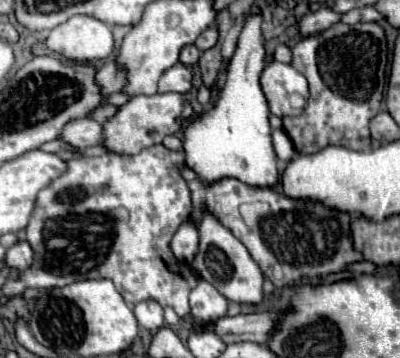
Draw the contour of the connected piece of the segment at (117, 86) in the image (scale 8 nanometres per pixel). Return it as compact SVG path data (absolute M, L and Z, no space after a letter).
M109 60L109 62L99 66L95 80L97 80L97 84L101 86L103 92L115 94L115 92L121 92L125 88L127 72L123 68L119 68L119 64L115 60Z

